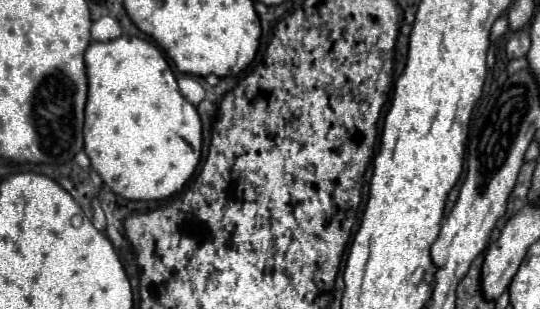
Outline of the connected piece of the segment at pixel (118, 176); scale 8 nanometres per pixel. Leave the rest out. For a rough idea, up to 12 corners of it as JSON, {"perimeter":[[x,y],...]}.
{"perimeter":[[149,40],[91,42],[83,150],[127,200],[193,176],[201,120]]}

